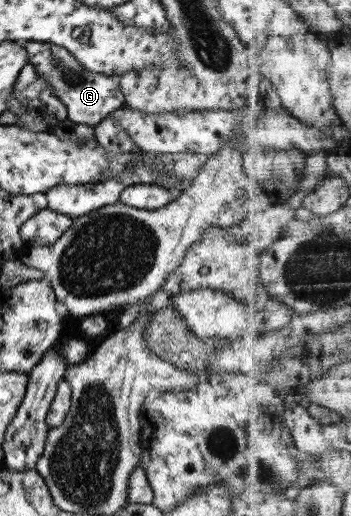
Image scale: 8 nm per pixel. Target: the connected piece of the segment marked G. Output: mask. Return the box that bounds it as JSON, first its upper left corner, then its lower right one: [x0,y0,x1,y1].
[19,40,124,126]

